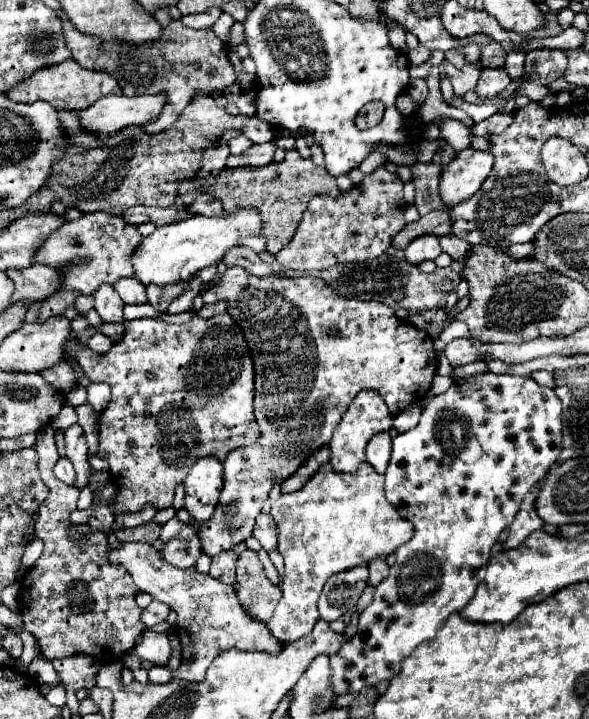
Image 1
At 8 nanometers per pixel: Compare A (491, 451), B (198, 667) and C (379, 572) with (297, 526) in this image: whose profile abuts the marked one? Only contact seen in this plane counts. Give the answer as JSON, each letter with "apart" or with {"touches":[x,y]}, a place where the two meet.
{"A":{"touches":[398,514]},"B":{"touches":[274,635]},"C":{"touches":[376,558]}}

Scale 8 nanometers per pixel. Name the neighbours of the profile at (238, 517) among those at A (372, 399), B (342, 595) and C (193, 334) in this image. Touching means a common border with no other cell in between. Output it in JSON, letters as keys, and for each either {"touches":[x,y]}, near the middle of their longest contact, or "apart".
{"A":{"touches":[352,401]},"B":"apart","C":{"touches":[253,385]}}

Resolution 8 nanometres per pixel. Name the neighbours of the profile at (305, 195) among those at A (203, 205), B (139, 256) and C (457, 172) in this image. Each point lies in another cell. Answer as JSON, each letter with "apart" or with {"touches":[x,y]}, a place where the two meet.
{"A":{"touches":[217,198]},"B":{"touches":[255,209]},"C":"apart"}

